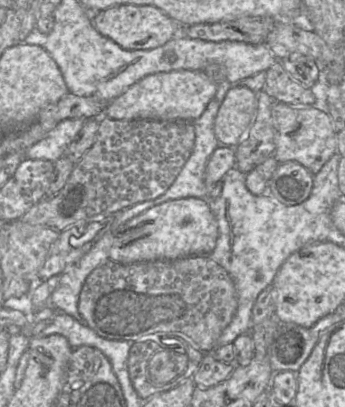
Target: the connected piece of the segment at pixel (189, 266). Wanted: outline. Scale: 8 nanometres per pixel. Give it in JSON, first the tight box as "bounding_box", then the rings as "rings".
{"bounding_box":[78,256,238,353],"rings":[[[208,256],[120,264],[112,260],[86,278],[78,300],[84,323],[108,340],[133,341],[146,335],[184,335],[203,353],[212,353],[238,305],[228,272]]]}

